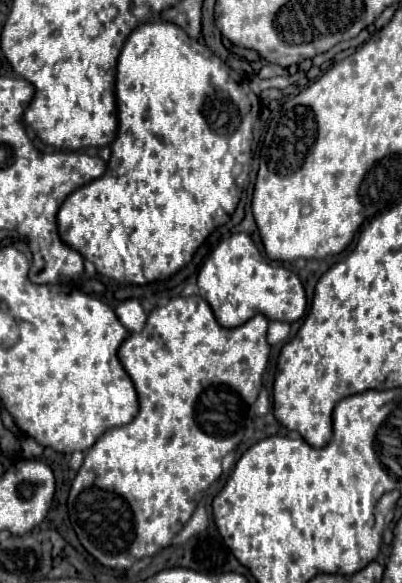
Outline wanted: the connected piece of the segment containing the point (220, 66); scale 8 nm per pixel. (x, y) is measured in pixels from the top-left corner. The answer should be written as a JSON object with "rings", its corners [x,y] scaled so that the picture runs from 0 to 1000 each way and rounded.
{"rings":[[[378,38],[378,41],[348,41],[348,45],[318,62],[318,69],[313,69],[313,75],[308,75],[308,82],[303,82],[303,89],[299,89],[299,99],[294,99],[294,130],[289,130],[289,175],[294,175],[294,233],[289,233],[289,240],[279,244],[279,271],[274,271],[274,278],[269,278],[264,298],[249,302],[244,309],[229,309],[229,312],[214,316],[214,319],[184,326],[184,329],[159,343],[159,350],[149,353],[149,364],[144,364],[144,395],[149,395],[149,408],[154,408],[169,422],[179,422],[179,425],[194,429],[209,443],[219,443],[219,446],[234,449],[244,470],[289,480],[289,484],[368,487],[368,484],[383,484],[388,477],[418,477],[418,473],[428,473],[433,467],[453,463],[453,460],[463,456],[463,449],[478,446],[478,439],[483,439],[483,432],[493,429],[493,422],[522,405],[522,398],[532,398],[542,388],[552,388],[552,384],[562,384],[562,381],[572,377],[572,370],[577,370],[577,364],[587,360],[587,350],[592,350],[592,343],[597,343],[597,329],[592,329],[592,319],[587,319],[587,305],[577,302],[577,288],[582,288],[582,281],[592,278],[592,271],[597,271],[602,264],[622,261],[622,247],[627,247],[627,220],[632,220],[632,209],[637,209],[642,192],[647,192],[647,172],[642,172],[642,165],[632,165],[632,161],[622,158],[617,148],[612,148],[612,154],[602,154],[602,134],[597,134],[572,113],[562,113],[537,93],[527,93],[517,79],[507,79],[507,75],[478,69],[453,48],[443,48],[443,45],[428,41],[428,38]]]}

